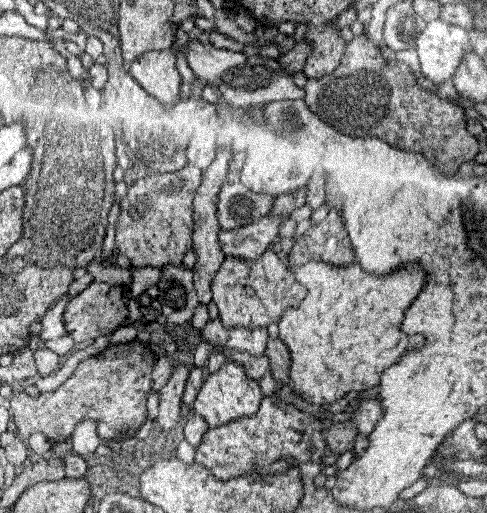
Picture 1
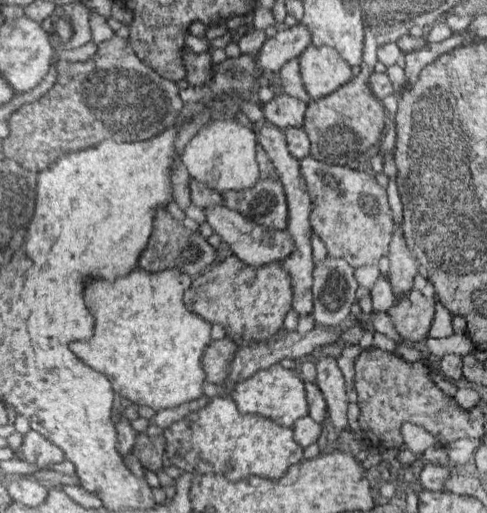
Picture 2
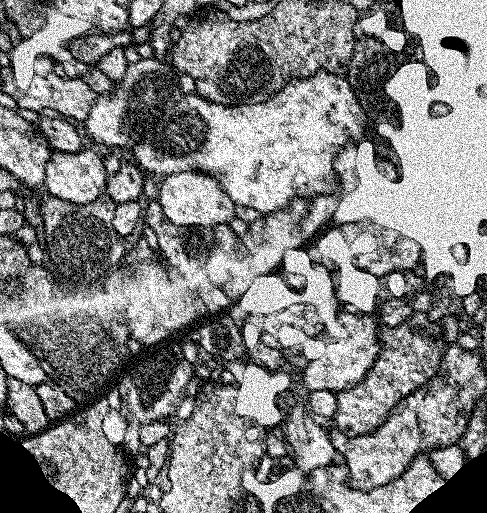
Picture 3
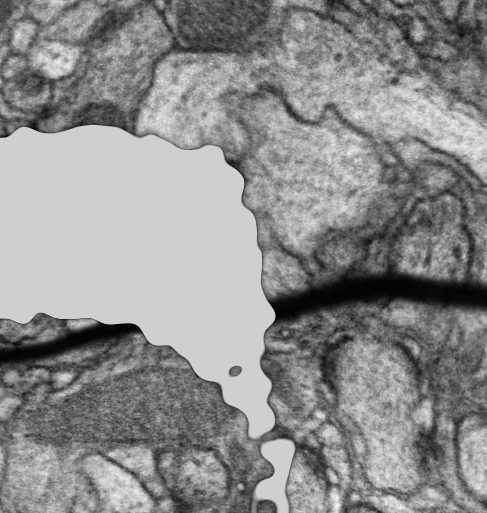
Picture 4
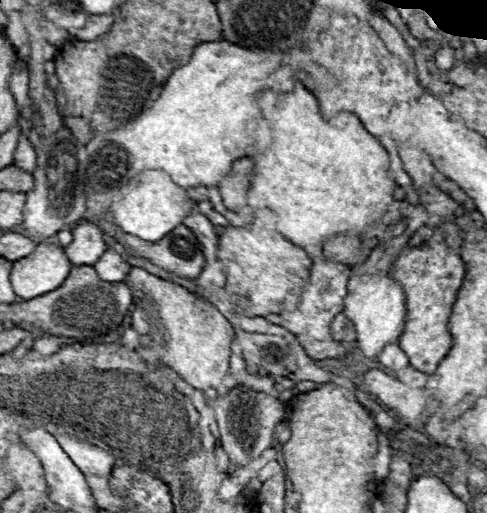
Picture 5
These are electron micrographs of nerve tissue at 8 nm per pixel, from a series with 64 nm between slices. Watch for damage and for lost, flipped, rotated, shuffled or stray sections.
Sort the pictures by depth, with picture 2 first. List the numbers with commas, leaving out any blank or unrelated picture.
2, 1, 4, 5, 3

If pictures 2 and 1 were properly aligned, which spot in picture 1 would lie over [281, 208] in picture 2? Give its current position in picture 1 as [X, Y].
[221, 212]

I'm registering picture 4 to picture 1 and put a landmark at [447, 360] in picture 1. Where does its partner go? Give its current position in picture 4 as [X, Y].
[362, 85]

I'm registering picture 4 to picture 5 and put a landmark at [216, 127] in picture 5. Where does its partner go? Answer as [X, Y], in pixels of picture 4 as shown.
[192, 140]

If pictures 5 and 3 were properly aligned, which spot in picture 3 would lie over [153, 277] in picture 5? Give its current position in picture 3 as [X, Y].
[150, 251]

